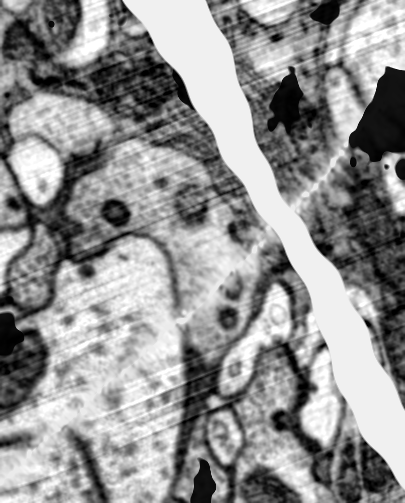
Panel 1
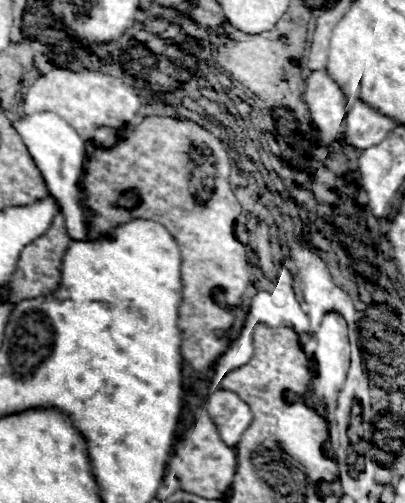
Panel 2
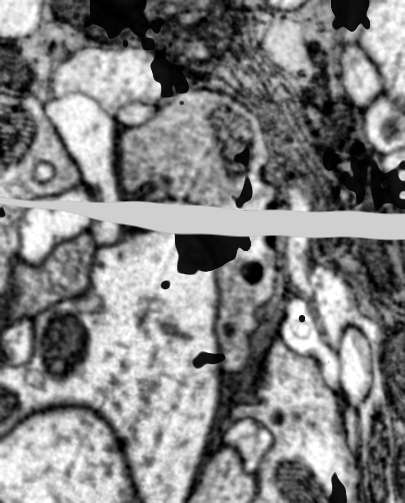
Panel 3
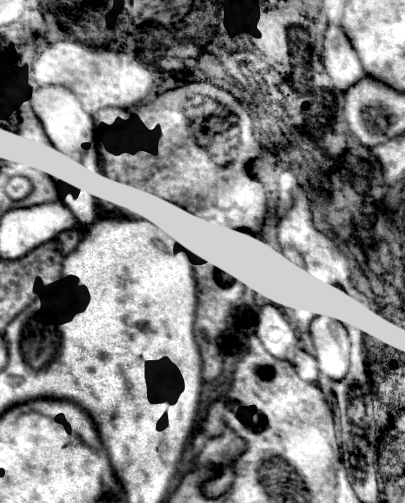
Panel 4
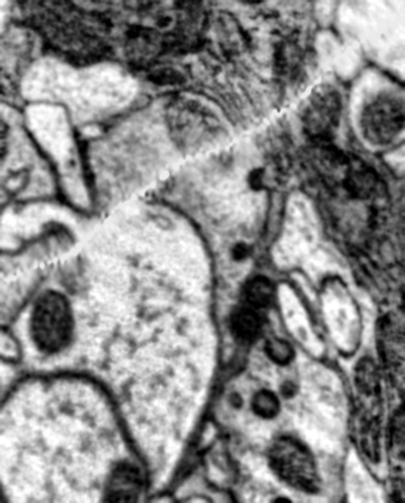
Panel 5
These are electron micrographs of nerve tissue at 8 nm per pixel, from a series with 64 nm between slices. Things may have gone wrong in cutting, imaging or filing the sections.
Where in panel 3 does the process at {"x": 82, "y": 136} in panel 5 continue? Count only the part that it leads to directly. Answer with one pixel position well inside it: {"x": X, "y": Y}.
{"x": 133, "y": 115}

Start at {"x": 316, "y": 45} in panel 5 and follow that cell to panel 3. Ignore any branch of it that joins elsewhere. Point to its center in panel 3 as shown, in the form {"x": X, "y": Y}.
{"x": 362, "y": 79}

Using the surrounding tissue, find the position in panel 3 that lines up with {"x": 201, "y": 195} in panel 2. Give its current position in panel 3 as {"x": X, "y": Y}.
{"x": 234, "y": 177}

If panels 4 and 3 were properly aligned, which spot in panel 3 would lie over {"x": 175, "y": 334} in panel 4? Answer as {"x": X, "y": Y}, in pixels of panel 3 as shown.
{"x": 200, "y": 336}

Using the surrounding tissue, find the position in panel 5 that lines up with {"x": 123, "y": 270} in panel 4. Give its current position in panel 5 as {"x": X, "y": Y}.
{"x": 134, "y": 256}

